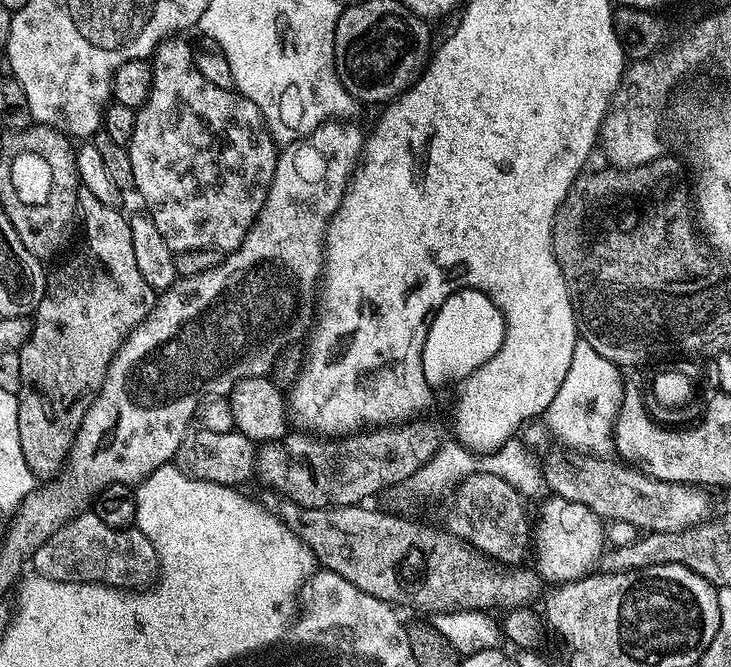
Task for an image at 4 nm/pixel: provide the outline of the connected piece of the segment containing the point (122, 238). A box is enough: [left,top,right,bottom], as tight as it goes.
[17,191,158,482]

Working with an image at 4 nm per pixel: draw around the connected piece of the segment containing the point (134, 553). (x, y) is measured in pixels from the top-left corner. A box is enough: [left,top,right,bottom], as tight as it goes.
[30,510,158,590]

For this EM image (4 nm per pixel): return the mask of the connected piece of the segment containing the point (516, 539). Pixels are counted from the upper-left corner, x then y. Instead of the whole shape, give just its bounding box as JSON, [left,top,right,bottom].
[456,472,530,565]

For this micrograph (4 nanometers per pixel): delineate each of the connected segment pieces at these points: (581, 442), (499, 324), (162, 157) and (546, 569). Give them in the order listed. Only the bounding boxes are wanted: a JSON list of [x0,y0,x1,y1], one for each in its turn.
[[542,339,626,450],[422,288,505,390],[127,38,277,253],[534,494,605,585]]

